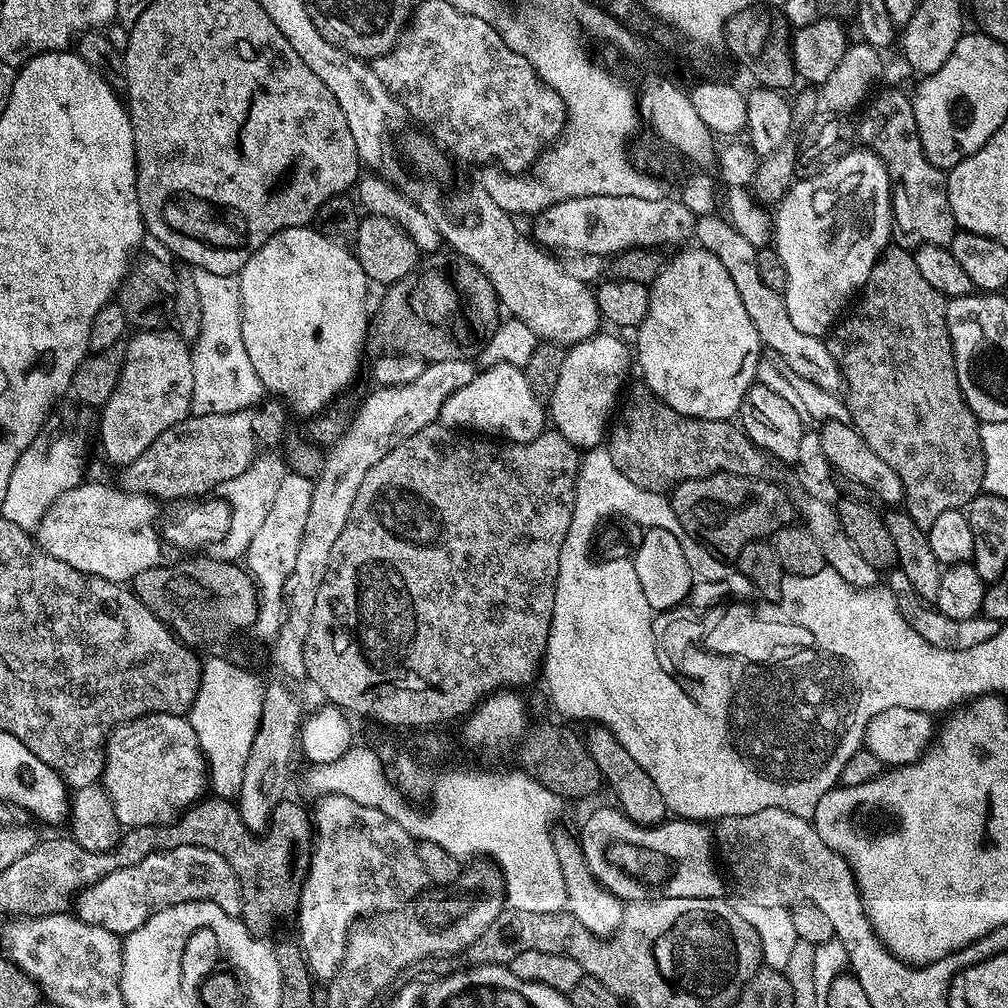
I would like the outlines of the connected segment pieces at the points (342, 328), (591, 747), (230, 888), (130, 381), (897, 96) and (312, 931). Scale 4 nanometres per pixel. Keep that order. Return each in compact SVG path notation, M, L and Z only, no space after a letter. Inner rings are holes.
M312 226L303 228L283 228L278 234L267 237L261 243L260 249L246 262L246 266L238 273L240 281L240 321L242 322L242 342L246 342L246 354L250 363L258 374L258 378L264 383L265 389L273 397L283 398L300 416L311 418L317 412L324 411L341 395L340 392L356 376L356 363L360 360L360 350L365 349L366 337L370 332L368 326L368 288L370 281L359 265L355 252L347 243L339 240L331 240L326 234Z
M593 723L589 728L592 729L586 734L583 733L582 739L590 758L594 758L598 766L601 781L612 791L612 796L616 799L613 800L615 807L635 824L647 828L654 824L663 824L669 815L668 807L662 794L658 794L658 786L650 782L650 774L646 774L646 770L642 770L642 766L638 766L638 762L634 762L630 754L626 754L622 742L618 742L618 738L614 738L614 734L603 724Z
M178 846L167 852L150 854L135 866L114 870L114 874L94 882L90 888L84 888L75 897L74 915L77 920L107 932L115 932L123 938L138 930L138 926L142 926L142 922L146 922L146 918L158 910L169 904L191 900L209 900L222 906L222 910L231 916L239 916L242 910L240 883L234 870L230 870L230 862L214 854L214 850L199 846Z
M140 330L124 349L124 365L114 394L102 406L100 448L115 466L132 464L158 434L170 430L192 412L194 366L189 341L176 330Z
M888 88L863 105L860 116L860 140L865 149L878 157L888 171L892 184L892 219L916 244L942 244L947 246L956 233L956 219L950 210L946 176L933 166L922 150L918 126L909 93ZM880 155L880 156L879 156Z
M326 794L316 802L316 809L313 807L310 812L314 839L308 857L308 872L304 876L304 883L300 885L298 943L313 977L317 981L330 982L338 974L340 963L346 954L348 932L357 921L375 917L377 914L399 913L429 887L430 881L426 870L422 870L422 861L418 858L417 841L398 826L394 819L378 809L362 806L342 795Z

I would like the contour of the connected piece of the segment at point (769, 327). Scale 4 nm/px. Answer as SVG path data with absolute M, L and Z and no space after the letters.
M717 214L697 215L694 220L694 240L699 247L705 248L722 266L726 266L726 274L730 274L738 298L742 298L742 306L746 306L746 314L750 314L750 322L754 322L754 330L758 330L761 345L780 355L780 360L793 372L793 377L808 379L822 390L831 394L841 391L842 381L840 368L836 359L830 354L827 343L819 336L802 334L797 330L794 322L790 322L790 314L786 314L786 306L781 293L770 290L762 277L758 275L758 262L756 261L757 247L746 242L746 239L735 229L731 221L723 215Z

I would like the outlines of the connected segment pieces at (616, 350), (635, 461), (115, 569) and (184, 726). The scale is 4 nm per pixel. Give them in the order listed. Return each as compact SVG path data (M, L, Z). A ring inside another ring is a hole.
M600 330L565 351L558 380L550 397L550 424L555 431L576 445L577 449L595 448L605 439L609 427L608 415L617 407L616 395L628 372L630 348L611 331Z
M643 395L634 397L624 409L619 409L619 423L613 423L606 436L611 461L626 478L643 484L661 482L668 488L681 480L710 476L714 472L751 476L757 471L757 453L735 423L683 416L655 396Z
M82 482L76 488L66 490L59 498L52 503L50 510L46 510L46 514L40 520L40 525L36 527L34 539L46 554L50 554L54 558L58 558L62 562L66 562L66 566L74 566L74 570L82 570L86 574L94 574L103 580L115 580L117 582L130 582L138 574L142 574L142 570L150 570L152 568L152 560L156 560L156 540L152 540L152 532L148 532L148 520L144 520L144 500L136 500L138 493L126 492L120 486L111 488L108 484L88 484Z
M155 712L129 720L127 724L117 724L106 741L102 785L107 800L114 802L114 814L118 814L121 829L162 824L179 816L185 808L201 799L209 787L208 763L190 720L180 714Z

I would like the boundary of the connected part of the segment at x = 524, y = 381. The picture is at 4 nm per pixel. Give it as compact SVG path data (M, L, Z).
M503 363L489 364L480 372L477 371L470 382L461 389L455 389L444 402L438 417L439 423L446 428L471 430L488 438L503 438L505 441L521 444L538 438L538 434L546 428L546 408L542 405L541 397L530 390L530 384L521 365Z

